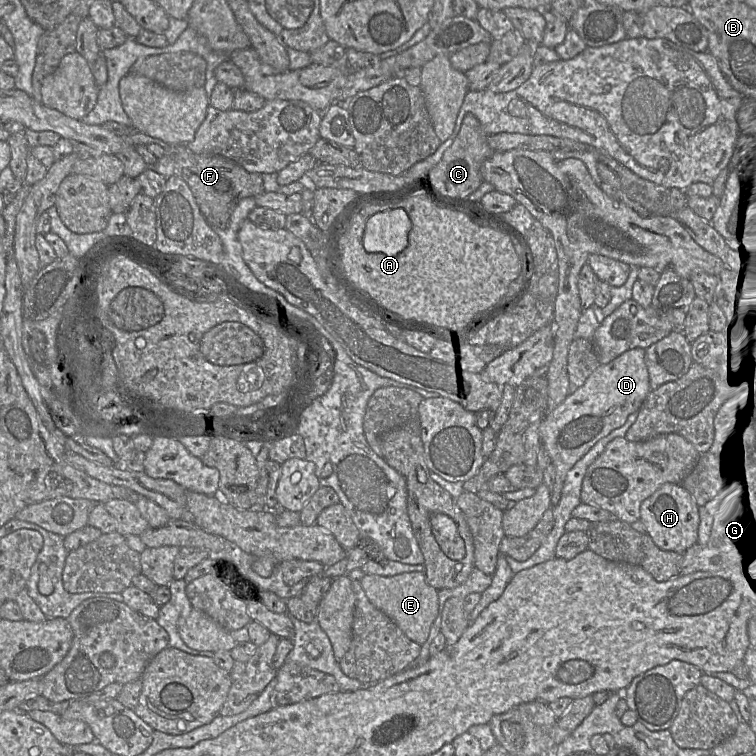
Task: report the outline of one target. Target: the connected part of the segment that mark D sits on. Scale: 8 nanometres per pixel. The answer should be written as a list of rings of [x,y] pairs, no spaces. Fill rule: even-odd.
[[[630,349],[607,364],[599,365],[575,392],[553,411],[539,426],[541,442],[555,467],[551,489],[551,507],[558,504],[568,471],[601,438],[624,425],[628,416],[637,412],[651,392],[649,373],[645,363],[645,349]]]

